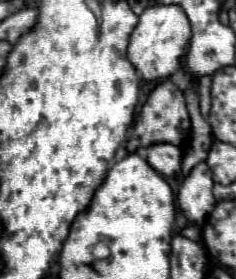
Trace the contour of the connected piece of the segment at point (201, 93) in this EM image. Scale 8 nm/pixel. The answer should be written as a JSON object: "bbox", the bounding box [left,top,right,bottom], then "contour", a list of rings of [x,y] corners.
{"bbox":[198,75,212,115],"contour":[[[204,75],[200,79],[200,87],[198,87],[198,97],[200,97],[200,111],[206,115],[210,111],[210,83],[212,79],[208,75]]]}

